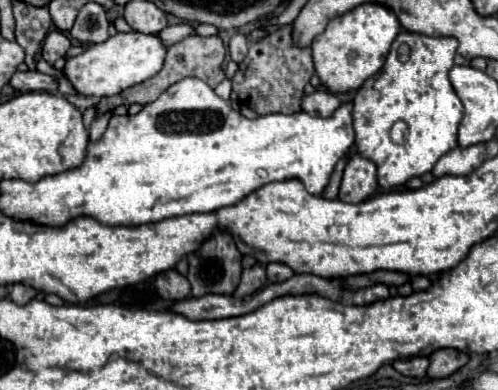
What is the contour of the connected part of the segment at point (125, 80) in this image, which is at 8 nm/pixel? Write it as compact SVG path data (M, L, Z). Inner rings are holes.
M118 32L110 36L106 42L90 44L82 54L68 58L62 72L78 94L104 98L104 96L114 96L154 76L162 68L164 54L166 48L156 36L146 36L140 32L126 32L126 34Z

